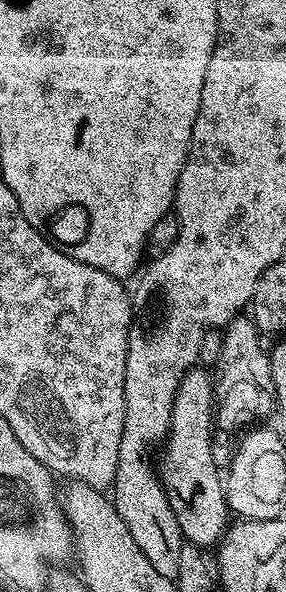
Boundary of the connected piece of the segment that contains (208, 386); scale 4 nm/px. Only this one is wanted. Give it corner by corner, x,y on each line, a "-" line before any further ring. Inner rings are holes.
195,368
186,373
172,404
170,432
161,451
160,477
168,504
172,504
172,512
176,512
183,539
199,548
217,547
232,518
226,502
224,474
222,470
218,471
214,446
210,443
210,426
212,430
216,422
215,385
209,369

